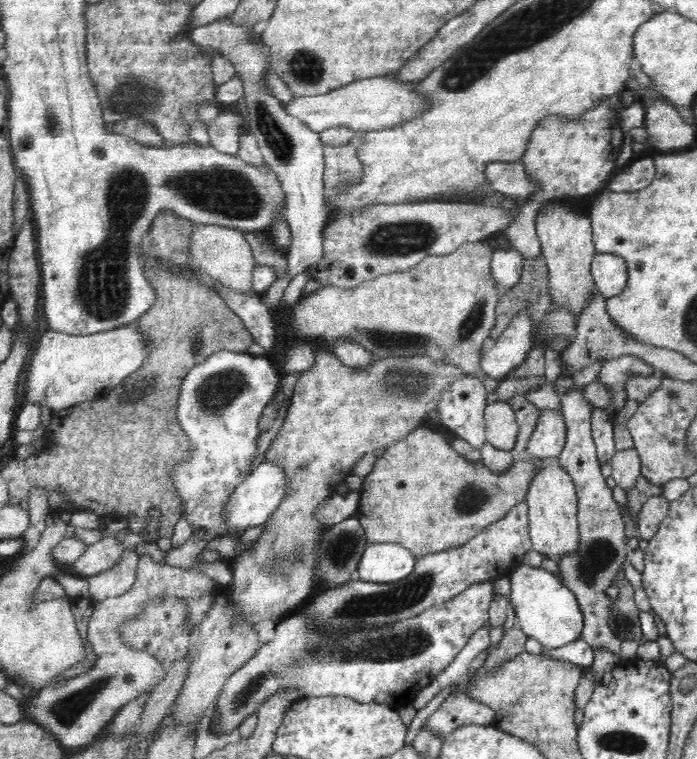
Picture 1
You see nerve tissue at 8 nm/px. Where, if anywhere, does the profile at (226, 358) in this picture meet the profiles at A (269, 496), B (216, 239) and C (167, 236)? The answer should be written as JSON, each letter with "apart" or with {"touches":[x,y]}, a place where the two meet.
{"A":{"touches":[250,474]},"B":"apart","C":{"touches":[187,373]}}

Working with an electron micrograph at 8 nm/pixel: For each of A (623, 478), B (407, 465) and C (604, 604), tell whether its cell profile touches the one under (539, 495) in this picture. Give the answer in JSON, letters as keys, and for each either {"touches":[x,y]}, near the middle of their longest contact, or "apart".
{"A":"apart","B":{"touches":[531,480]},"C":{"touches":[576,509]}}

